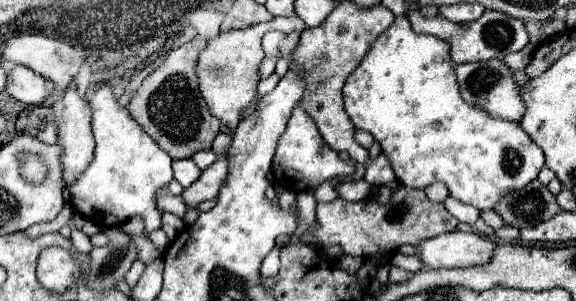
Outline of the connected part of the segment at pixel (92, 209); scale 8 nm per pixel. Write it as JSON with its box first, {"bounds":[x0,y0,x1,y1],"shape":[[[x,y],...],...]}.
{"bounds":[70,86,172,232],"shape":[[[100,86],[90,98],[92,132],[96,150],[92,164],[70,186],[70,202],[78,214],[102,224],[114,226],[132,216],[144,218],[144,230],[154,232],[162,228],[162,214],[156,208],[156,190],[172,182],[172,158],[142,132],[126,108],[118,106],[110,86]]]}

